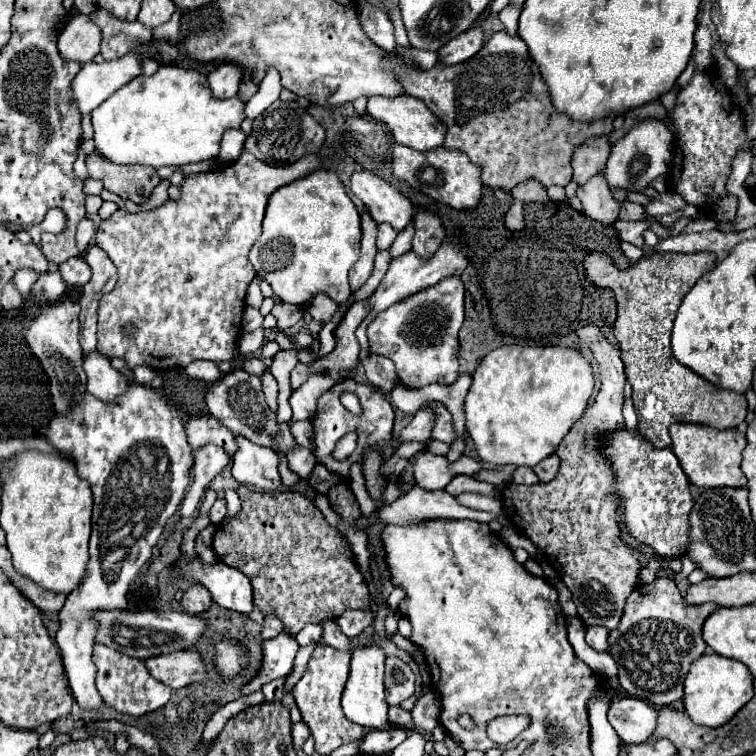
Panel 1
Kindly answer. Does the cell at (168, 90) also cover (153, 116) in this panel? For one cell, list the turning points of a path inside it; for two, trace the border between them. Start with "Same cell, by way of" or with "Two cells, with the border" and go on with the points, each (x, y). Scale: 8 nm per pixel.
Same cell, by way of (165, 103)

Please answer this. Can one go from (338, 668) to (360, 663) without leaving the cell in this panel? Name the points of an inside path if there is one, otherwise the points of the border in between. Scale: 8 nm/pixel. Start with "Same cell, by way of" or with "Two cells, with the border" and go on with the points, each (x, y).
Two cells, with the border (350, 653), (350, 673), (343, 691), (341, 705), (343, 713), (349, 721), (354, 721), (357, 725), (364, 727)

